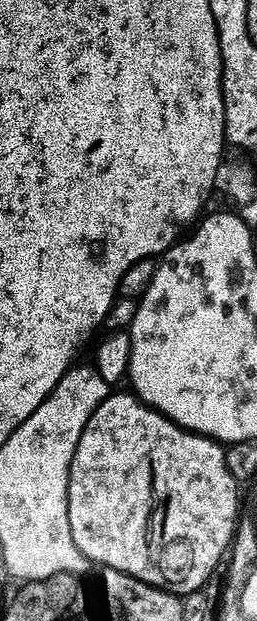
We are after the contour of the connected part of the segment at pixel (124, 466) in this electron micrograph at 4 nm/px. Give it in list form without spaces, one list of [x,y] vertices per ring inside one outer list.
[[[127,390],[110,393],[94,409],[90,421],[86,421],[86,429],[82,429],[82,437],[78,437],[78,449],[74,449],[74,457],[70,465],[68,478],[68,516],[70,517],[70,533],[74,537],[74,545],[87,557],[89,564],[100,563],[101,568],[118,569],[122,573],[130,573],[130,577],[138,577],[138,581],[152,583],[181,597],[200,589],[210,575],[220,566],[220,558],[229,550],[236,533],[238,512],[236,513],[236,487],[238,481],[230,477],[230,469],[226,469],[225,448],[215,439],[207,439],[204,435],[195,435],[193,431],[185,431],[183,427],[173,423],[160,411],[147,407],[135,393]]]

